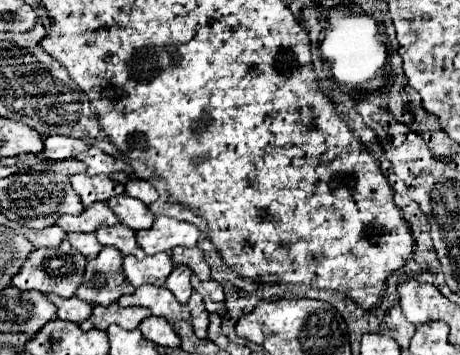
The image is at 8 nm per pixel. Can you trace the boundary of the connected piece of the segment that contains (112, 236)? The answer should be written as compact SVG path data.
M112 225L112 227L102 227L96 229L96 237L102 245L112 245L116 247L122 255L134 255L138 259L146 257L146 253L142 251L142 247L136 241L136 233L132 229L126 229L124 225Z

